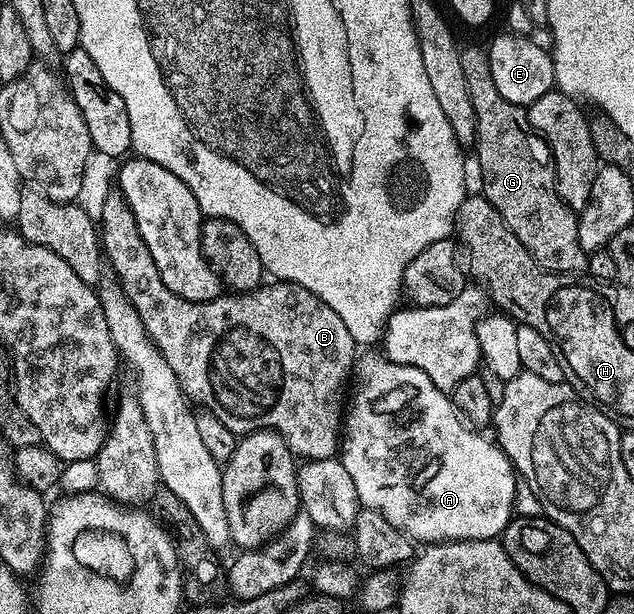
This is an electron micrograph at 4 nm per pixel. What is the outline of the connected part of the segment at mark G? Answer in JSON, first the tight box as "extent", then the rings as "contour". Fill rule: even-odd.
{"extent":[461,47,587,273],"contour":[[[462,47],[461,61],[467,82],[467,94],[471,94],[471,106],[475,108],[475,149],[477,148],[477,164],[481,167],[480,191],[487,198],[487,202],[491,202],[491,206],[499,210],[511,234],[515,234],[515,238],[519,238],[519,242],[527,246],[527,250],[533,255],[535,262],[539,262],[541,268],[546,268],[548,272],[584,273],[587,268],[587,254],[579,246],[578,213],[572,212],[559,198],[553,156],[545,145],[545,139],[533,131],[529,113],[522,105],[507,102],[507,98],[499,94],[495,87],[495,78],[491,78],[489,53],[484,47]]]}

